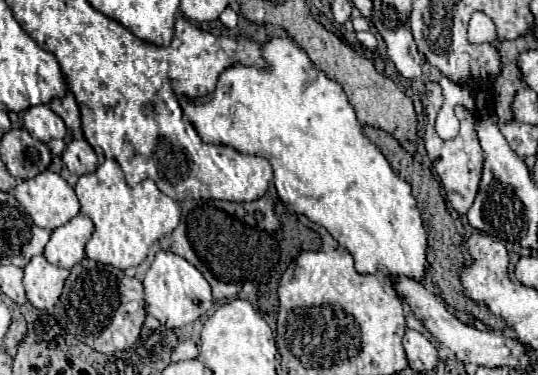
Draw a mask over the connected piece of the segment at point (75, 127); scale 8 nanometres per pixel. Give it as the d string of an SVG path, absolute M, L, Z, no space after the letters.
M66 92L62 98L54 98L48 106L66 122L68 130L80 132L80 112L78 112L78 104L70 92Z

